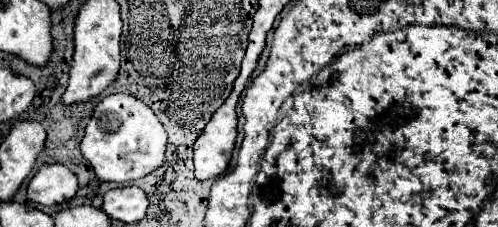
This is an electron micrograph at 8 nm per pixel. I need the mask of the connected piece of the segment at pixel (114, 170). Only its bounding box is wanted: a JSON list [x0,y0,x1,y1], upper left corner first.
[80,94,168,184]

